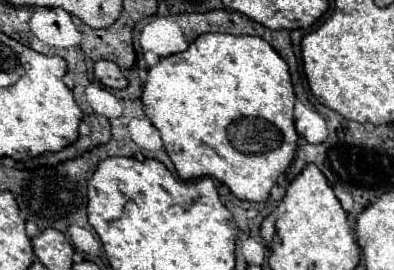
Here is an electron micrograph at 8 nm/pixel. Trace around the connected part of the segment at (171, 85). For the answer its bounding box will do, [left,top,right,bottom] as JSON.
[141,33,299,203]

